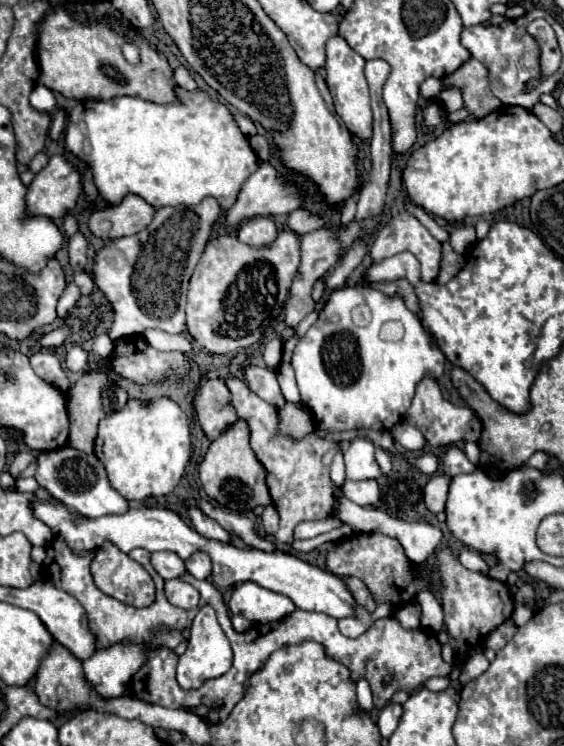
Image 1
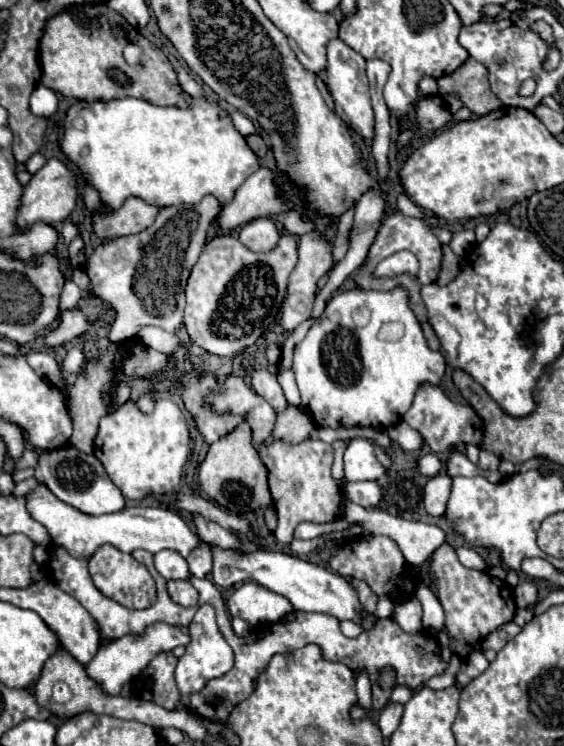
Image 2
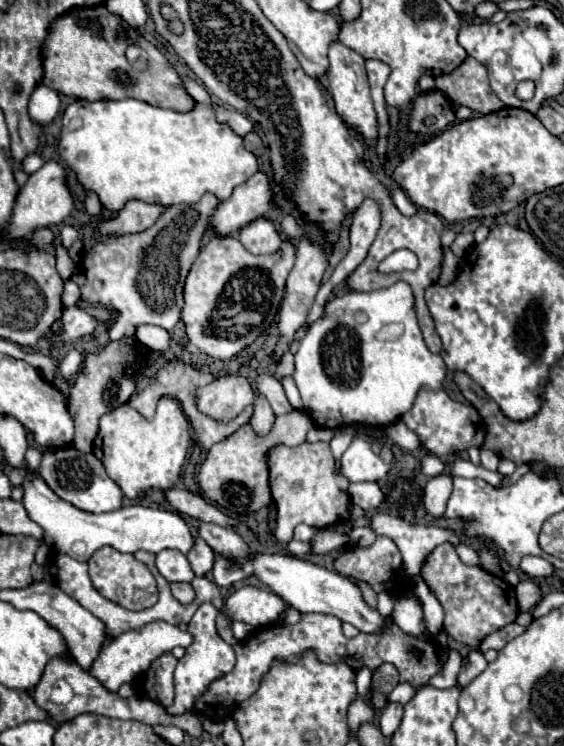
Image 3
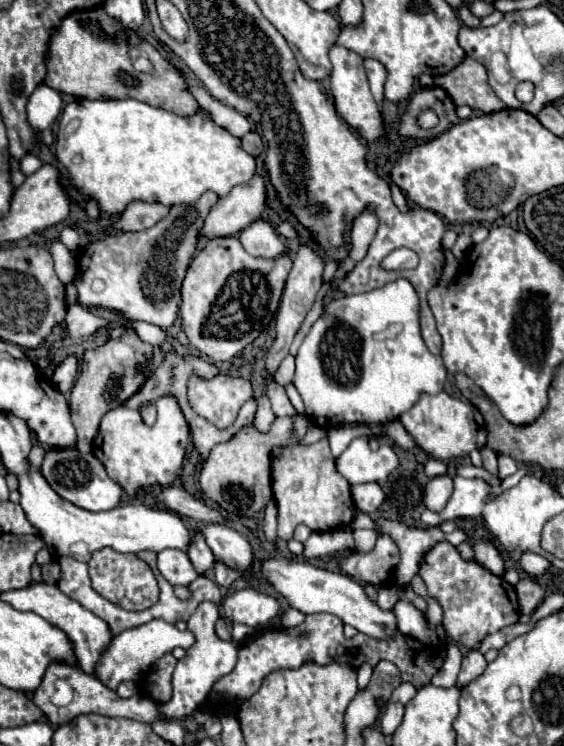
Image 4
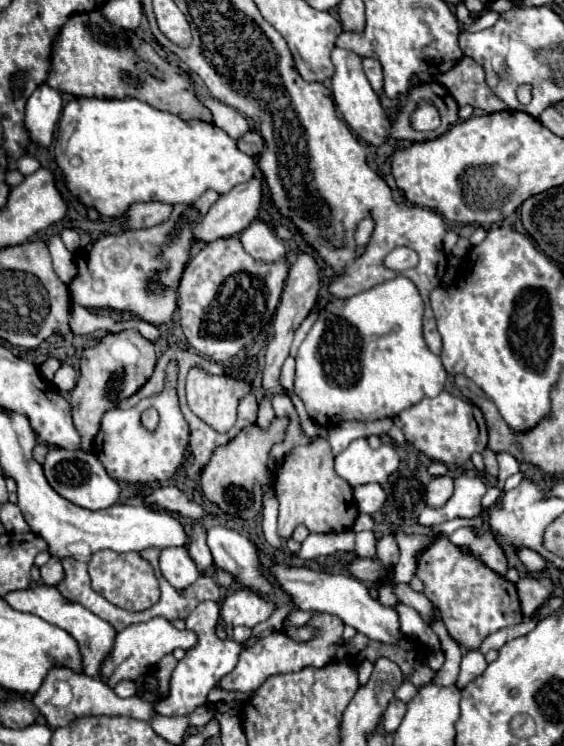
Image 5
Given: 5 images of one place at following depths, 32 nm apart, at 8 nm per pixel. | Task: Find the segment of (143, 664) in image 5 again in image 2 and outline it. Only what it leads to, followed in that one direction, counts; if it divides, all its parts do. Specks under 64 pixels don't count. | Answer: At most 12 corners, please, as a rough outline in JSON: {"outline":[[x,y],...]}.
{"outline":[[156,622],[100,646],[86,672],[104,692],[136,678],[154,656],[186,646],[180,628]]}

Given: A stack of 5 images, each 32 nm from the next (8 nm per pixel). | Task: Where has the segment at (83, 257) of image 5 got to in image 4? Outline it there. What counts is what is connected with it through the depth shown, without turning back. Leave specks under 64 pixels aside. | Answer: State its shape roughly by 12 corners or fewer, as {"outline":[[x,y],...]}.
{"outline":[[214,192],[80,250],[78,304],[162,328]]}

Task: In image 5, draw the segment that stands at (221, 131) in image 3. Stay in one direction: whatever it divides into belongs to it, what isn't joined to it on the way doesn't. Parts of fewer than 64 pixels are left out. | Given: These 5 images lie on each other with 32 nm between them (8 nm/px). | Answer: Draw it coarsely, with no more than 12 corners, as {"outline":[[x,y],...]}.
{"outline":[[70,100],[56,164],[102,216],[228,194],[256,162],[140,100]]}

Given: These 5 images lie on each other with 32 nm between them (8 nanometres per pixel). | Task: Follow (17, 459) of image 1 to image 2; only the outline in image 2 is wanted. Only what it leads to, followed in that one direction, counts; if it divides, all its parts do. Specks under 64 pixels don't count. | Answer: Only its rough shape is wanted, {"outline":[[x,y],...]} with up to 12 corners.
{"outline":[[28,448],[14,468],[36,468],[38,452]]}

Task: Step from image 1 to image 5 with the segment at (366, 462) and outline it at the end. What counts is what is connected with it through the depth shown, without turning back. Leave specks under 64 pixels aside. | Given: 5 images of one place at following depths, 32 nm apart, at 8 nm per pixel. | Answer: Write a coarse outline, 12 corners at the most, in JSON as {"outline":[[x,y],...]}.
{"outline":[[352,440],[334,470],[352,488],[384,484],[400,464],[394,446]]}

